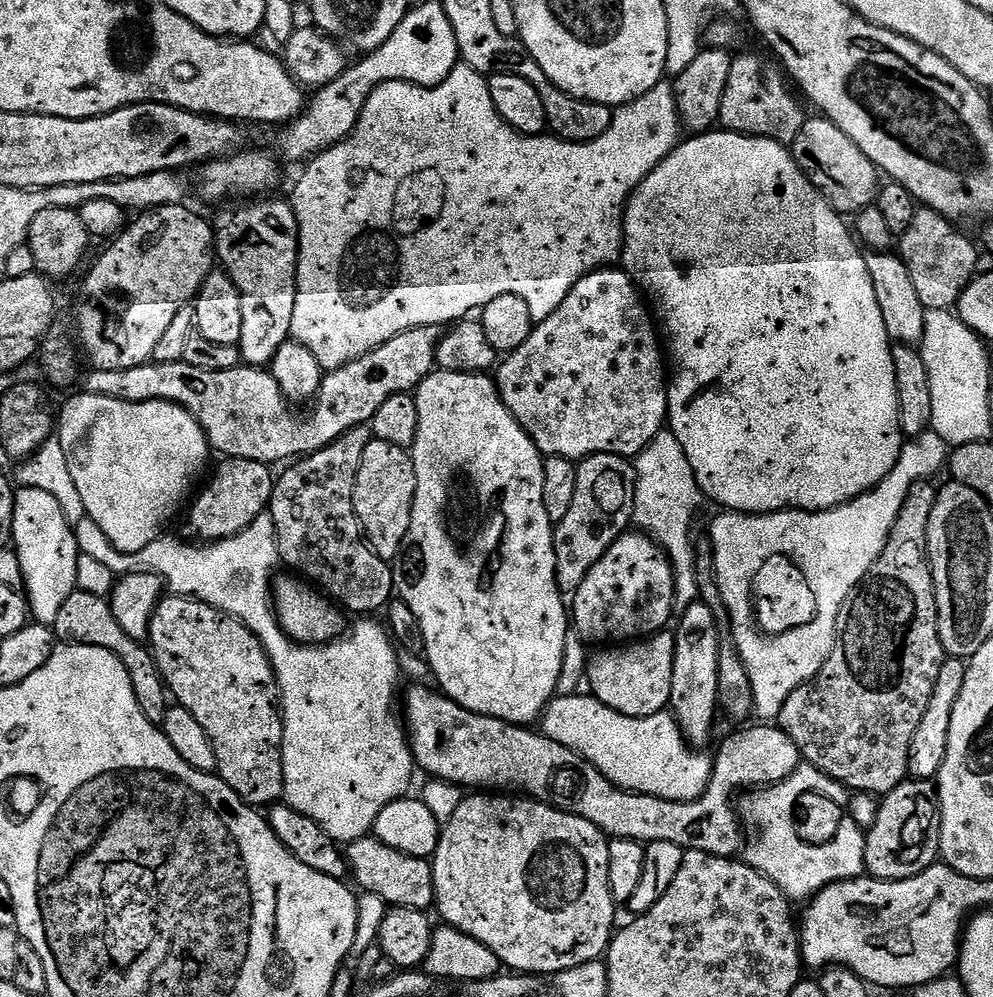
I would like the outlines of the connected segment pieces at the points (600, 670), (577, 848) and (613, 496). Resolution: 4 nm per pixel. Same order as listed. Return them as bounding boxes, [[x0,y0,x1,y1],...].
[[586,630,675,716],[430,794,618,978],[554,454,636,598]]

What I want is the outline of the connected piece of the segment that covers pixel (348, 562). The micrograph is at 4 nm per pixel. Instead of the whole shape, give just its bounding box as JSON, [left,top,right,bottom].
[268,426,394,614]

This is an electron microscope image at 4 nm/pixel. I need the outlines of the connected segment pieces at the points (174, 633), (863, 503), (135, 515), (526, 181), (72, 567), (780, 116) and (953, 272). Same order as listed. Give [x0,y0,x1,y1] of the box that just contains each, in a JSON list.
[[147,594,284,806],[710,430,949,721],[58,390,210,553],[290,62,682,370],[13,487,78,627],[718,52,806,146],[898,207,977,310]]

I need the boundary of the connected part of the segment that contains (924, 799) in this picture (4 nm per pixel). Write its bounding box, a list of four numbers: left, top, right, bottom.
[864,779,940,880]

